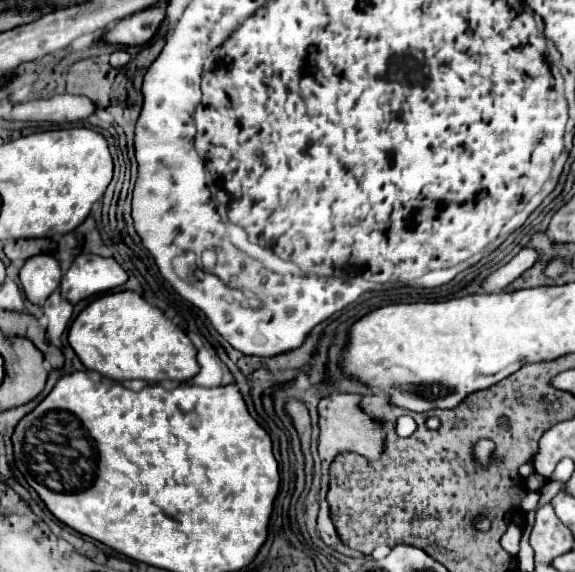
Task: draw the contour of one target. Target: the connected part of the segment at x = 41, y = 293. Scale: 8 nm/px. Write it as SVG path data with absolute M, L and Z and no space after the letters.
M50 254L32 256L20 270L20 284L32 304L42 306L46 298L60 286L60 264Z

